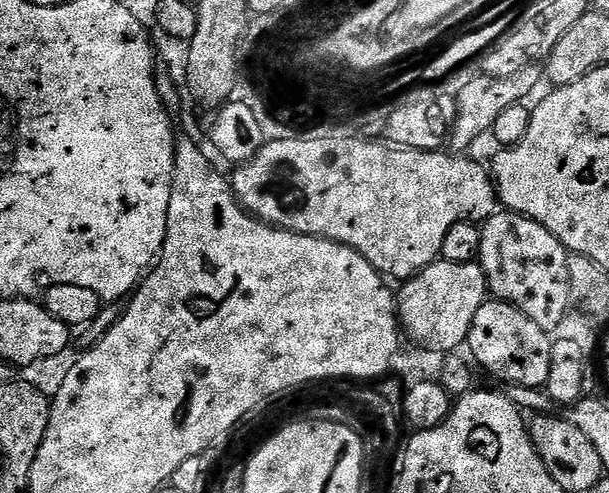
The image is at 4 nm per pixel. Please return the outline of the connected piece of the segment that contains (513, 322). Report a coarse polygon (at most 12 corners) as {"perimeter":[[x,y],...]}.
{"perimeter":[[487,300],[470,354],[503,384],[545,387],[552,338]]}

